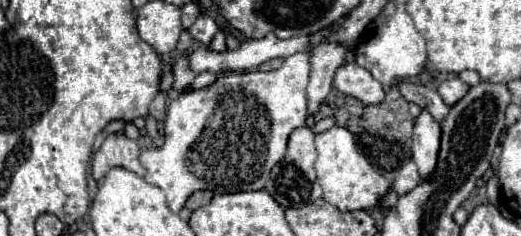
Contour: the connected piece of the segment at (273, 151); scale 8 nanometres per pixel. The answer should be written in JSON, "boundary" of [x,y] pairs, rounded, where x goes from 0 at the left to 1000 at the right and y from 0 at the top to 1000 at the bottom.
{"boundary":[[[564,225],[564,242],[549,242],[541,284],[526,292],[526,301],[476,301],[476,309],[449,301],[449,309],[426,309],[426,326],[418,326],[407,360],[399,360],[392,377],[372,377],[372,386],[361,386],[361,394],[345,394],[338,419],[330,419],[330,436],[322,445],[319,513],[315,513],[315,614],[303,623],[303,631],[284,631],[284,640],[269,648],[269,691],[280,708],[280,750],[276,758],[288,784],[299,784],[299,792],[307,792],[319,818],[326,894],[342,903],[353,877],[357,843],[369,818],[376,818],[376,809],[403,801],[411,826],[418,826],[418,818],[453,818],[453,809],[495,809],[495,801],[507,801],[511,767],[518,758],[522,708],[534,699],[534,682],[541,682],[541,665],[549,657],[549,597],[553,597],[557,564],[564,547],[587,530],[587,496],[591,496],[591,470],[587,470],[587,360],[591,360],[591,309],[595,309],[591,242],[595,242],[591,225]]]}

